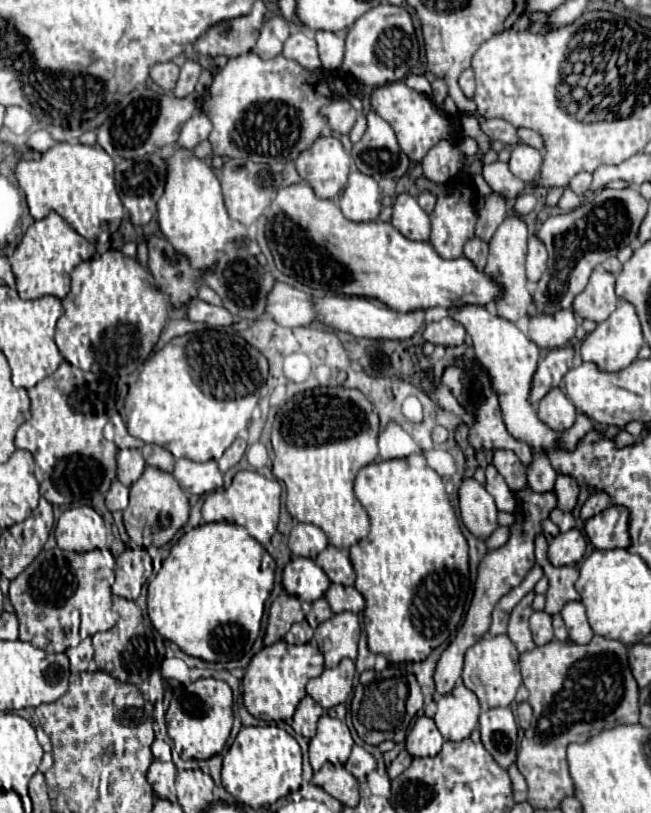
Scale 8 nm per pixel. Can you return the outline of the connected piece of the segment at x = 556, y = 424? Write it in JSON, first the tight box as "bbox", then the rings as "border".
{"bbox":[537,388,577,432],"border":[[[553,388],[541,402],[537,408],[537,416],[541,422],[545,422],[551,430],[555,432],[563,432],[567,428],[573,426],[577,410],[573,406],[573,402],[565,396],[565,392],[561,388]]]}

